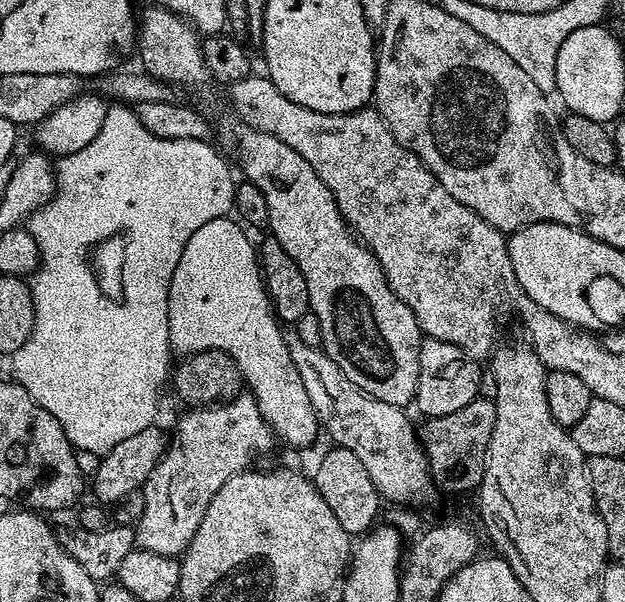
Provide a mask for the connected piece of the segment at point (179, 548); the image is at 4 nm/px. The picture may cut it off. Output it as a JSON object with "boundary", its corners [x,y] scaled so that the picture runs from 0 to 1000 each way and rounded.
{"boundary":[[[389,650],[370,666],[357,666],[346,673],[310,676],[285,699],[285,714],[266,741],[266,754],[259,767],[237,789],[232,806],[224,814],[224,850],[219,854],[221,872],[213,874],[219,910],[243,915],[250,922],[285,925],[298,917],[301,902],[307,902],[307,889],[314,889],[314,875],[320,875],[320,862],[326,862],[326,849],[333,849],[333,836],[339,836],[339,822],[365,802],[378,787],[389,784],[406,752],[406,739],[413,746],[426,746],[435,734],[435,714],[416,689],[411,669],[398,651]]]}

